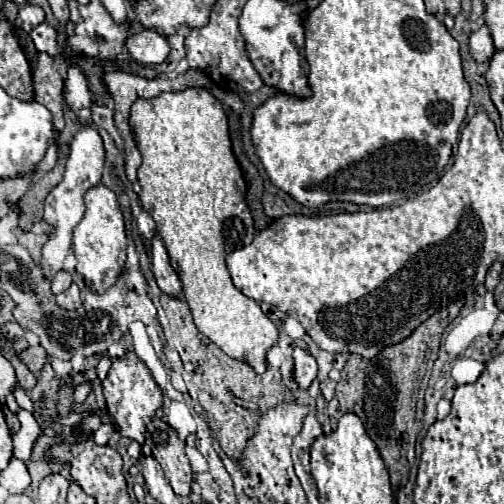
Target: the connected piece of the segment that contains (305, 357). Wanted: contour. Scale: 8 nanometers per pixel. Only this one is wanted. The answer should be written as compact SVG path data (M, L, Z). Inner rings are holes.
M301 348L293 350L293 378L301 390L307 390L317 376L317 362L313 356Z

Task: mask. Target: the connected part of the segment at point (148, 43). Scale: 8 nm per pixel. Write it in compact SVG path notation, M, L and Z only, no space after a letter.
M143 30L125 40L129 54L141 64L161 64L169 54L169 44L165 36L155 30Z

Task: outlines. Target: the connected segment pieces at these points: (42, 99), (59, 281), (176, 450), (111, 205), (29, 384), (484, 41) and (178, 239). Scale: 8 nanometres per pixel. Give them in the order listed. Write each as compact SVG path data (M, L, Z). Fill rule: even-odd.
M38 53L37 70L33 74L35 100L43 104L53 114L53 124L63 130L63 78L59 74L54 59L49 54ZM39 82L39 84L37 84Z
M59 270L51 280L51 292L61 294L71 286L71 274L67 270Z
M153 418L151 424L147 424L147 432L151 434L153 440L151 452L163 466L165 478L173 486L175 494L189 496L193 472L189 466L189 458L185 454L185 442L179 440L177 432L159 418Z
M97 184L85 194L85 214L73 230L73 252L77 256L77 274L83 276L83 280L91 286L91 290L105 292L117 282L117 278L125 270L127 258L125 250L127 250L127 234L115 192L111 192L103 184Z
M11 356L9 362L11 362L13 368L15 368L15 376L17 376L19 386L21 386L23 390L31 390L31 388L37 384L37 380L35 380L35 376L29 372L29 368L27 368L17 356Z
M487 26L479 28L477 32L470 35L469 52L471 52L471 58L477 63L489 61L495 51L493 40L491 40L491 32L489 32Z
M207 88L163 92L149 100L137 100L131 106L129 126L143 156L143 162L137 168L137 178L141 184L139 200L141 206L153 216L157 224L157 234L161 236L169 252L171 266L181 278L183 296L191 308L195 326L231 358L247 362L255 368L257 374L265 372L265 352L277 342L279 330L263 314L261 306L255 300L247 298L233 286L229 270L225 266L227 250L235 250L239 246L249 244L255 236L255 228L251 210L245 202L247 186L231 150L227 116L221 102Z

